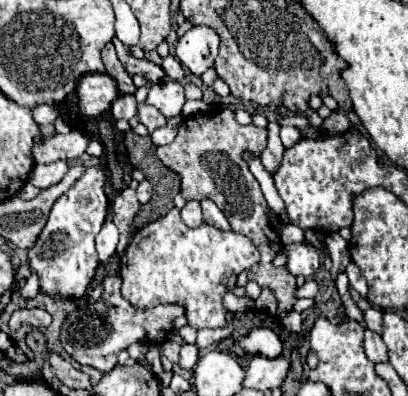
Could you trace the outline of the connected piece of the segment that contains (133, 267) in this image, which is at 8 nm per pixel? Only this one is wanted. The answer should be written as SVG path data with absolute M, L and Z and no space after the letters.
M173 208L162 218L136 230L130 244L122 254L122 294L140 308L152 308L162 302L182 304L186 308L186 320L192 328L220 328L226 324L226 308L222 304L228 292L228 278L250 268L258 260L258 250L254 244L236 232L222 232L210 224L200 224L198 228L188 228L182 222L180 211Z

